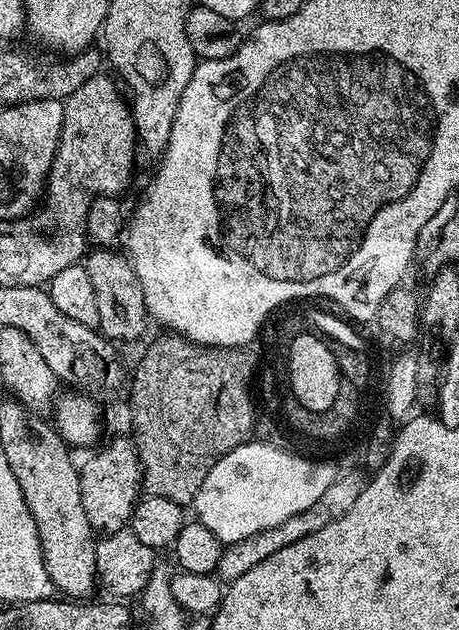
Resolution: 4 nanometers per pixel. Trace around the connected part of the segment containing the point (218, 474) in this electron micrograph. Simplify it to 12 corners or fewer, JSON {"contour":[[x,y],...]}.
{"contour":[[249,440],[212,465],[195,517],[222,544],[316,506],[331,470]]}

